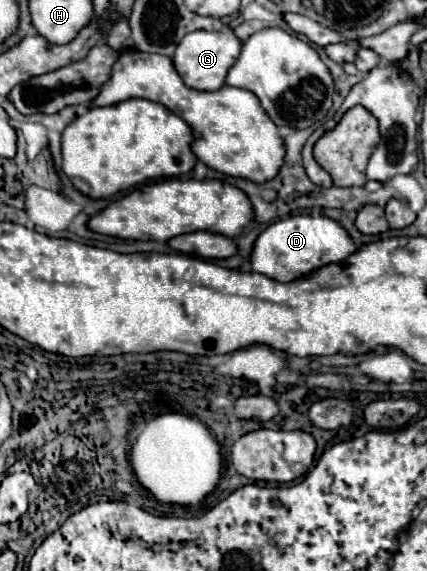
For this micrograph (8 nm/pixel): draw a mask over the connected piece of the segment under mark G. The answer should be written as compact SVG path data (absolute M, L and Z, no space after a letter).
M195 30L189 32L175 48L173 54L173 66L177 74L183 78L183 82L193 90L219 90L225 84L227 70L231 64L235 64L239 56L241 40L231 32L207 32L207 30Z

